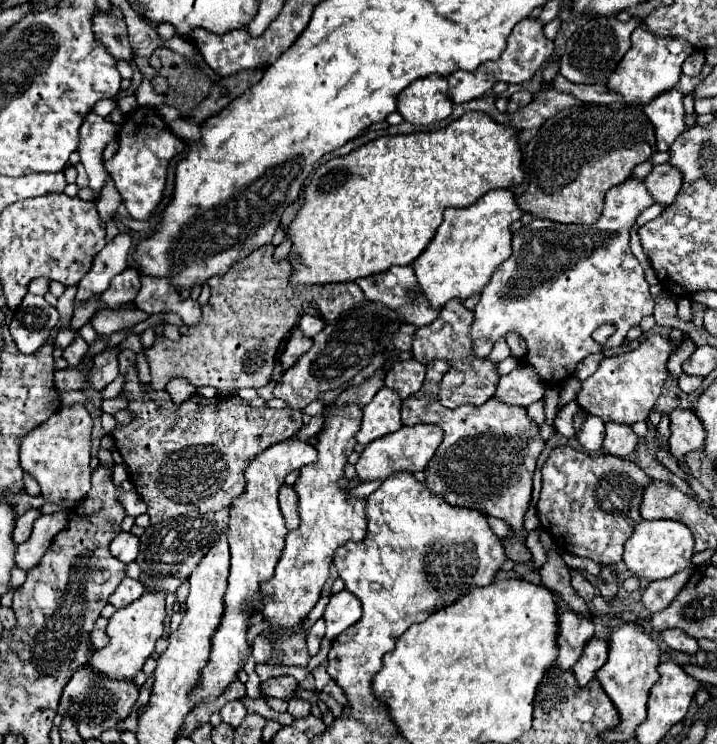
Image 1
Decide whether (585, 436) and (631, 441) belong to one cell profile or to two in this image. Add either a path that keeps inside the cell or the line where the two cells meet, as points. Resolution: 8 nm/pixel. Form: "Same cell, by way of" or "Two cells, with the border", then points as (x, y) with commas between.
Two cells, with the border (601, 451), (603, 440), (605, 437), (606, 423)

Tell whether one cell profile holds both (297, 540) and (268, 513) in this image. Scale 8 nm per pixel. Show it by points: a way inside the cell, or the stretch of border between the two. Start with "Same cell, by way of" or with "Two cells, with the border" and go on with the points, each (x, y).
Two cells, with the border (258, 610), (263, 604), (268, 602), (268, 597), (264, 597), (260, 593), (260, 587), (262, 583), (273, 577), (279, 558), (283, 553), (288, 531)

